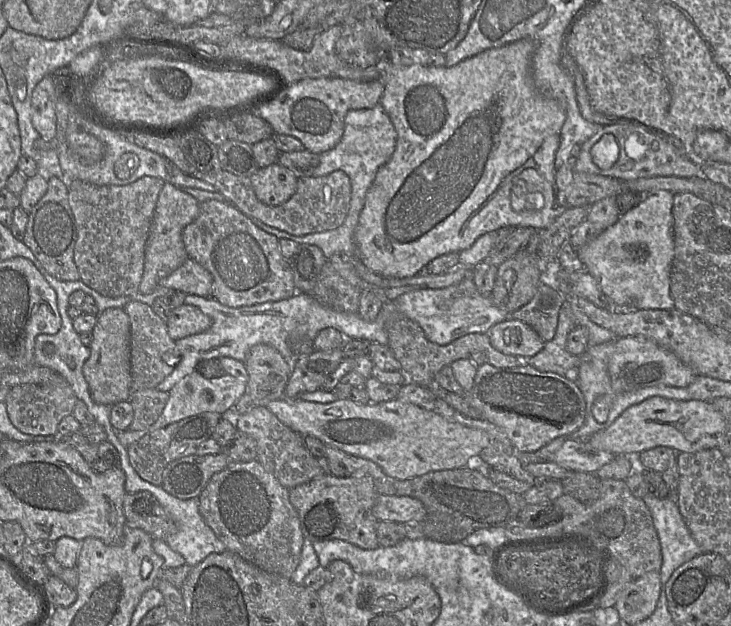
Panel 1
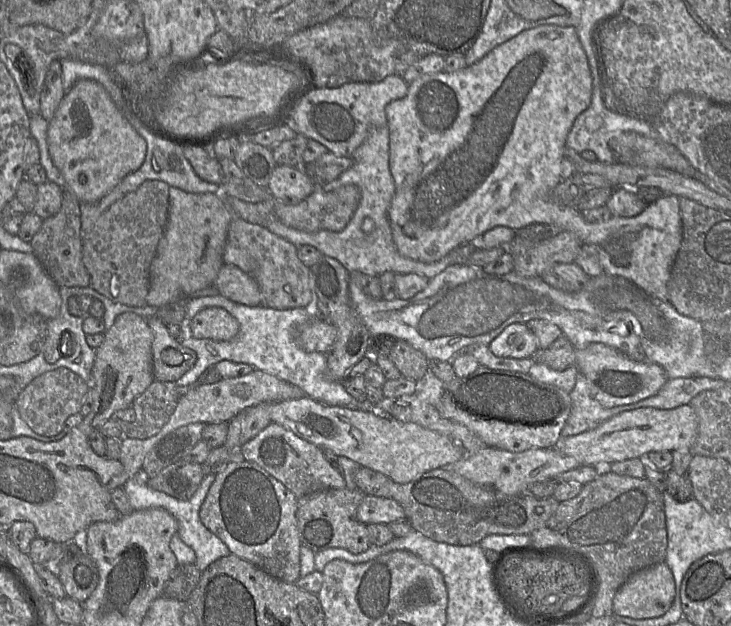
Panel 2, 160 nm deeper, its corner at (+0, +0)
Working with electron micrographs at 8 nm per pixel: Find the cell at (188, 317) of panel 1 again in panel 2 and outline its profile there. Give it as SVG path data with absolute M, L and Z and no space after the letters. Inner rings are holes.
M219 307L205 308L190 321L192 336L197 339L228 341L238 334L239 328L238 320Z

